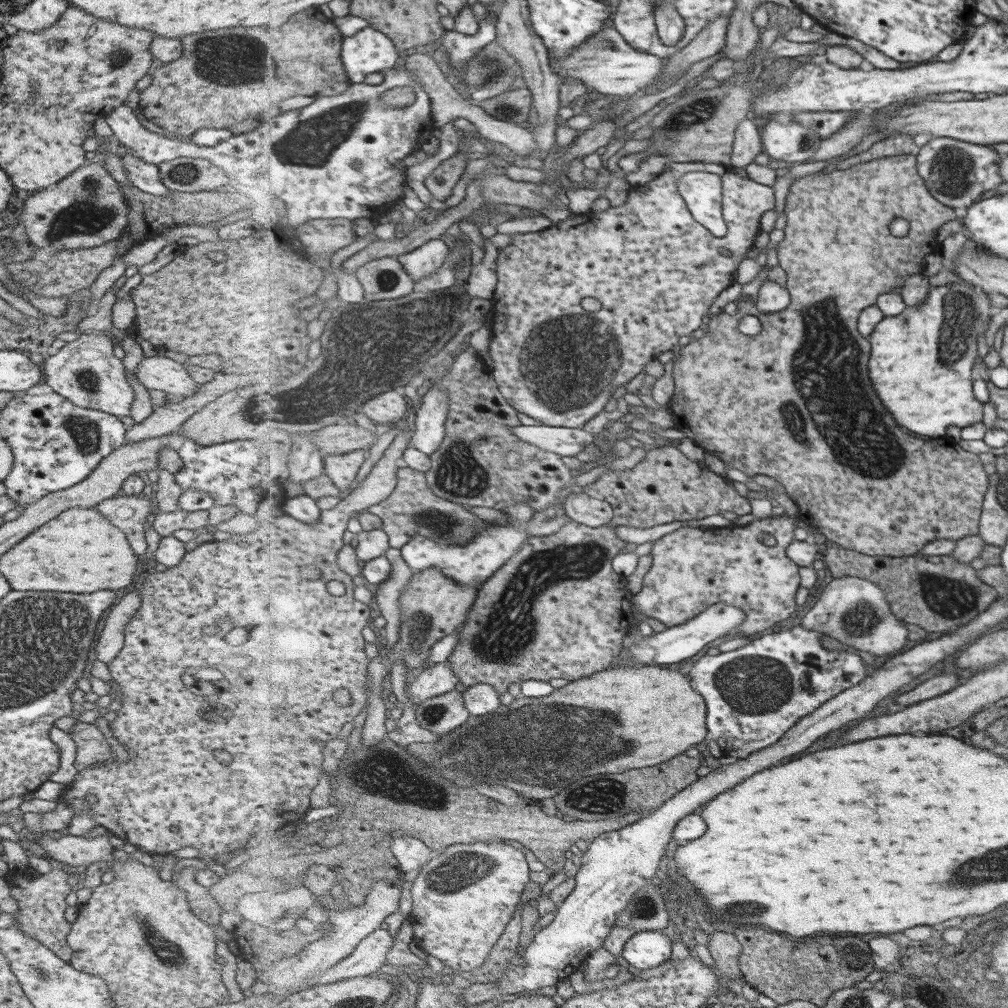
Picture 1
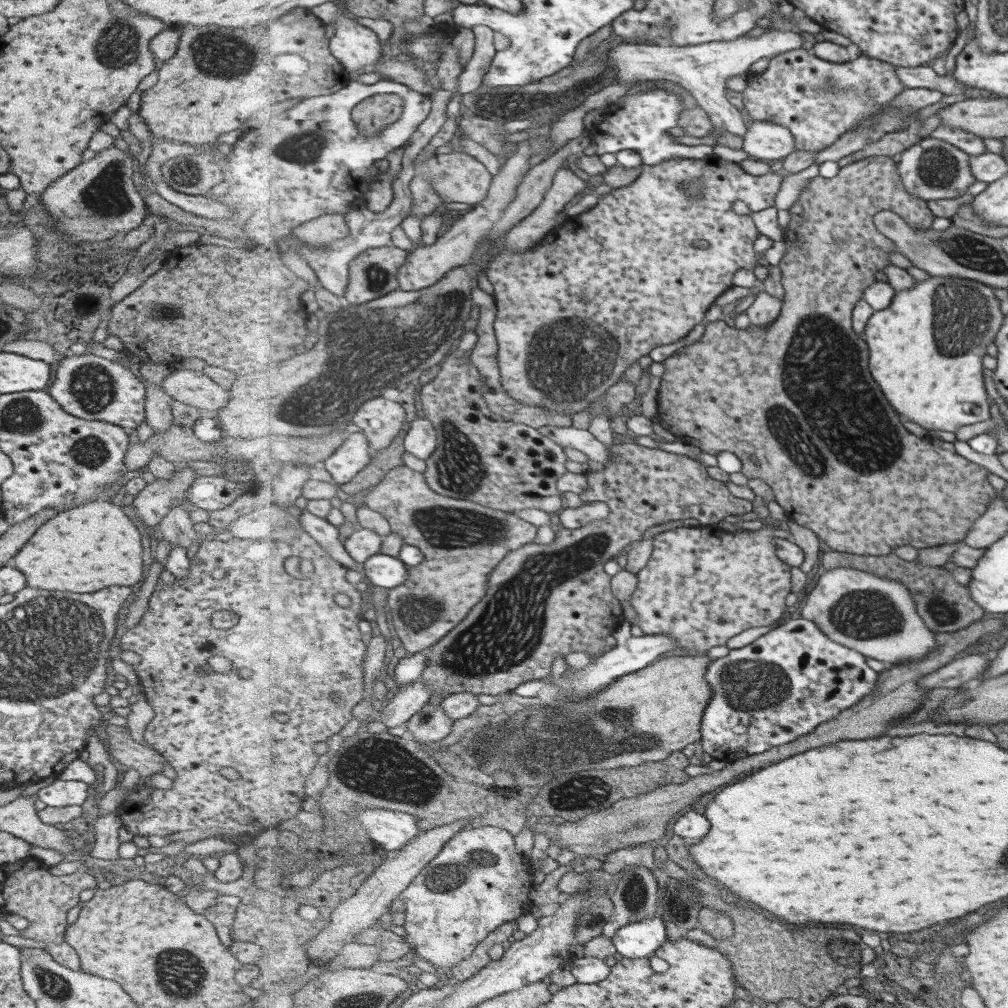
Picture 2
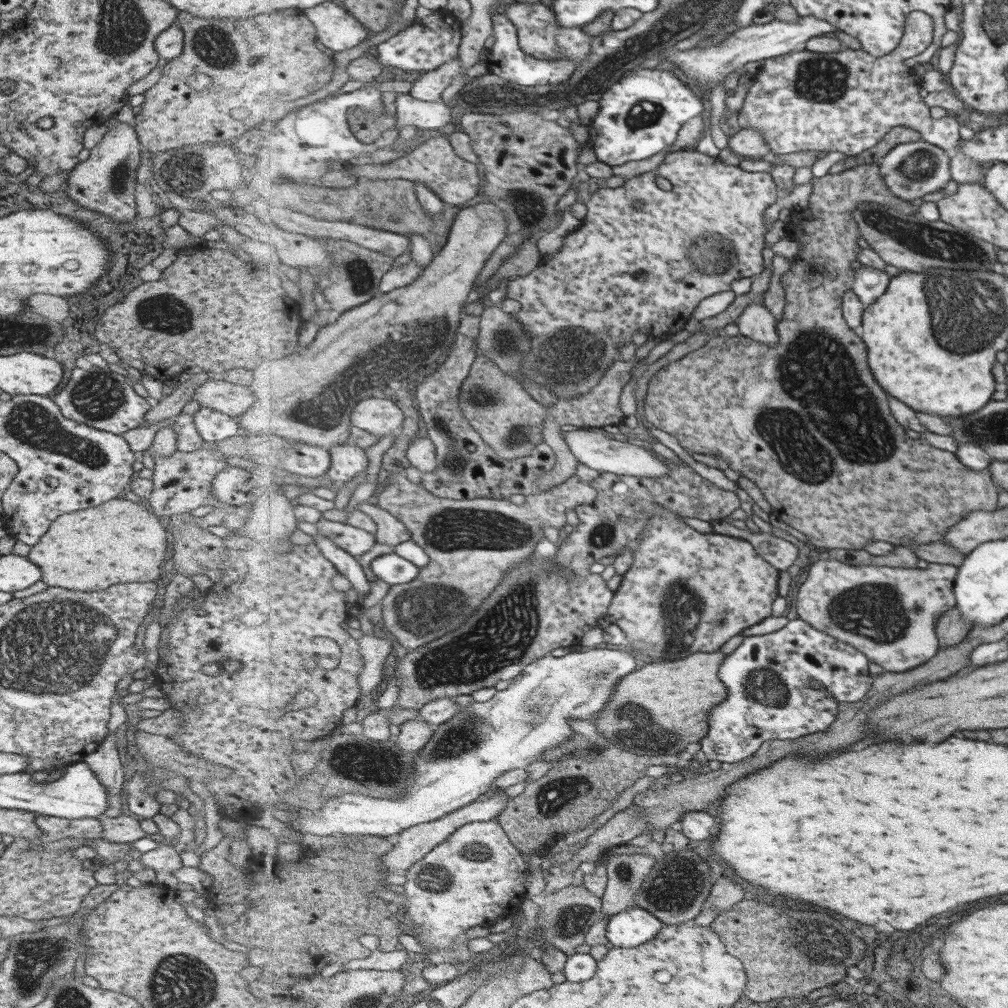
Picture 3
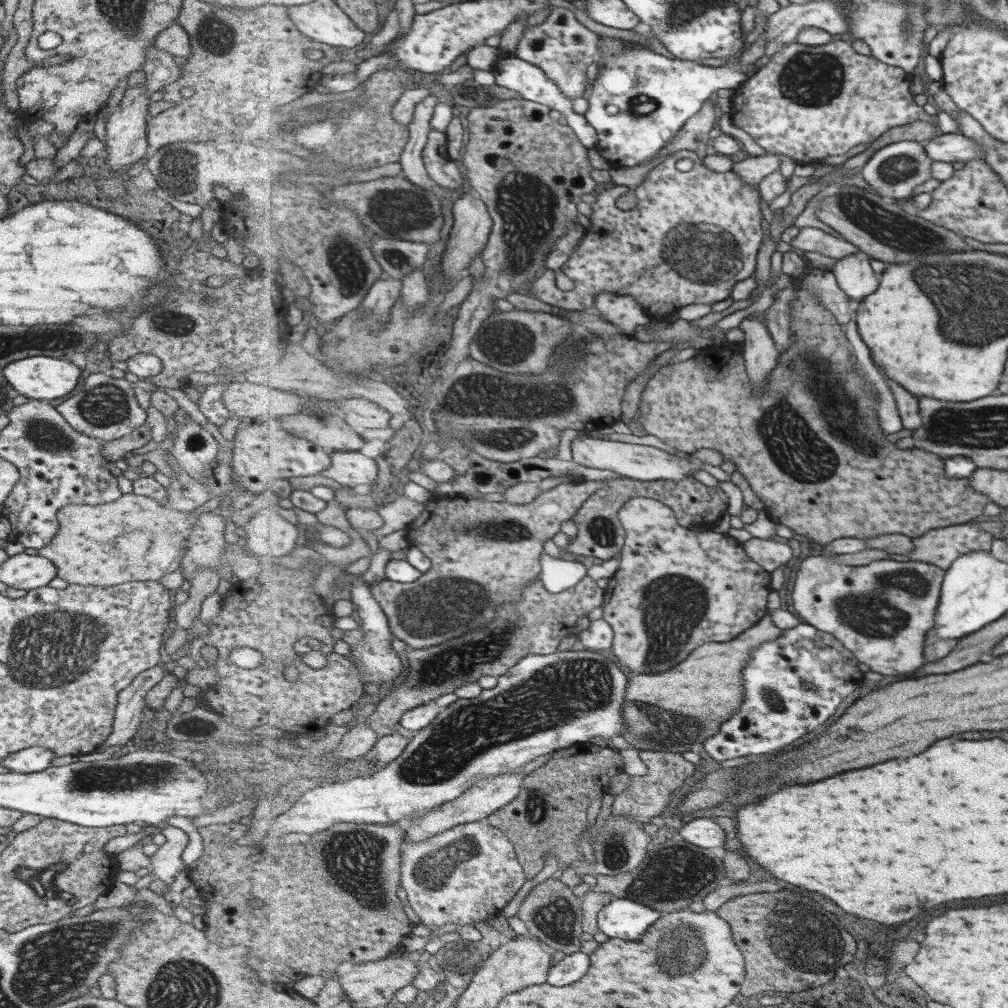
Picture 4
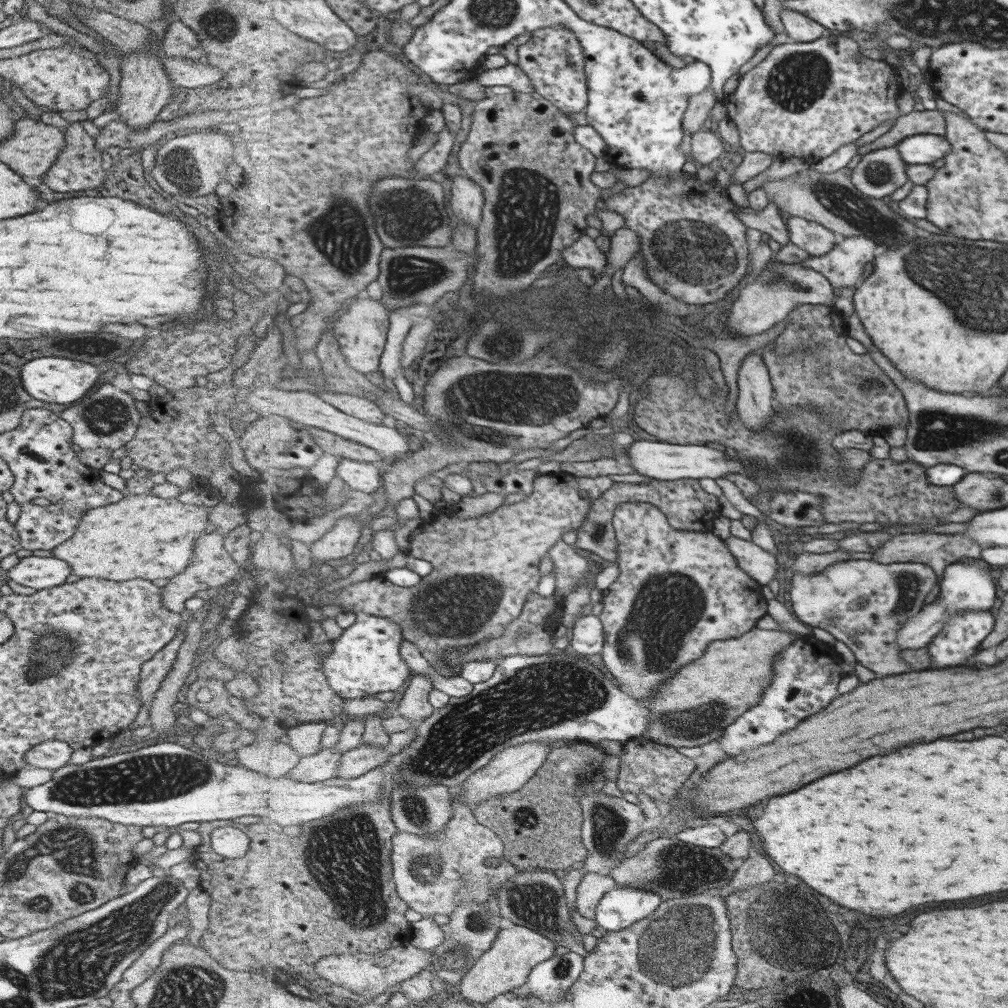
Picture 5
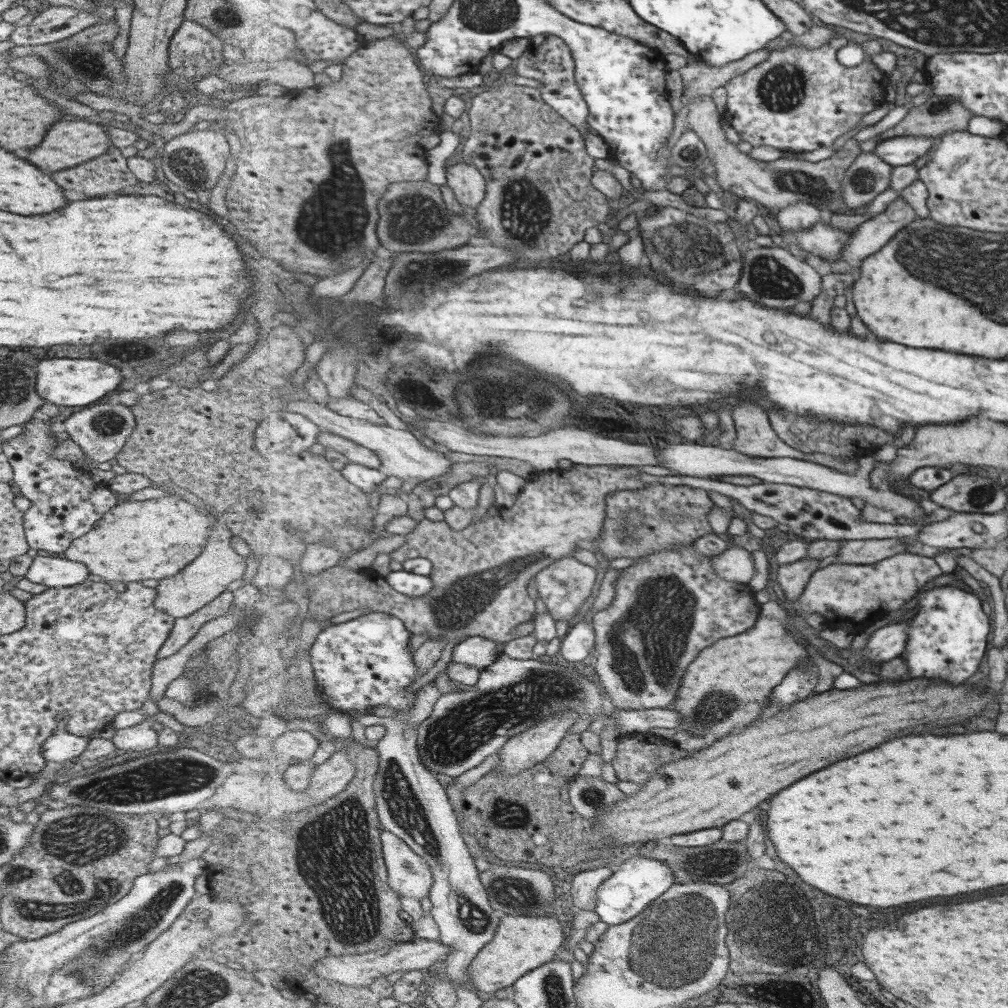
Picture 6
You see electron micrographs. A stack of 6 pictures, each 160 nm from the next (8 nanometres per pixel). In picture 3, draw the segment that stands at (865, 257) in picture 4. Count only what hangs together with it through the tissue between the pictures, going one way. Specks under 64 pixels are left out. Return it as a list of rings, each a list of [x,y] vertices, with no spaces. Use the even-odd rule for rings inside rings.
[[[859,264],[856,270],[854,290],[861,296],[862,302],[876,304],[888,292],[893,277],[882,269],[868,265]]]

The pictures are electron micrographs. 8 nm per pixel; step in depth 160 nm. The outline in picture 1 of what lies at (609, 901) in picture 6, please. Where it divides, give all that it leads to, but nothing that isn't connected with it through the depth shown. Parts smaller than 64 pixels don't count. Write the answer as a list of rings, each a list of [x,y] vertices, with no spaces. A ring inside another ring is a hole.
[[[662,930],[639,932],[628,944],[622,954],[623,962],[631,963],[640,970],[661,968],[674,956],[674,941]]]

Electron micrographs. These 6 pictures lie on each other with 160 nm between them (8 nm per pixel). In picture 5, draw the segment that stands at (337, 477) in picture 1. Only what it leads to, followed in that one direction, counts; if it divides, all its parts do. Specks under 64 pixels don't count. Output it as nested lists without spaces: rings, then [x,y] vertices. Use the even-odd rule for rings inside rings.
[[[346,457],[340,459],[337,476],[345,481],[347,486],[357,491],[371,493],[384,489],[385,480],[378,466]]]

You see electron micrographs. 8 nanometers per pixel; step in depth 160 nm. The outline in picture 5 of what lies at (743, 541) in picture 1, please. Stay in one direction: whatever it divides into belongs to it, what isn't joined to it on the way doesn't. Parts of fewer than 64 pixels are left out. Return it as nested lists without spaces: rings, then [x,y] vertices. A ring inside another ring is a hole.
[[[634,502],[622,503],[615,514],[615,528],[617,530],[619,544],[619,565],[621,574],[617,581],[604,592],[603,602],[605,603],[605,612],[601,615],[601,620],[607,634],[605,650],[602,653],[602,658],[606,667],[616,676],[622,688],[636,697],[640,701],[649,699],[652,695],[657,693],[657,690],[668,680],[674,678],[686,664],[690,664],[692,660],[698,660],[706,654],[708,646],[716,640],[730,640],[730,638],[740,638],[744,634],[748,634],[751,630],[756,628],[756,623],[762,620],[764,616],[769,614],[769,601],[763,596],[761,589],[763,585],[754,580],[752,575],[743,569],[741,562],[737,559],[734,551],[726,540],[716,536],[716,534],[708,531],[685,531],[672,526],[669,516],[655,504],[651,502]]]

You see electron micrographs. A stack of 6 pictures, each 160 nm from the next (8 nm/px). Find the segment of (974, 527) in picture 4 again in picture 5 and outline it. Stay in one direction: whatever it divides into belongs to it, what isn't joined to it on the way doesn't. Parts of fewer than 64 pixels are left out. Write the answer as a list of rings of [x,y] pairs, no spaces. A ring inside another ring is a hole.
[[[904,533],[895,536],[886,544],[883,544],[877,552],[874,552],[874,558],[881,563],[900,563],[900,562],[922,562],[934,567],[938,578],[942,578],[944,571],[948,565],[954,564],[960,558],[980,559],[983,551],[981,547],[972,537],[956,533],[947,535],[942,533]]]

